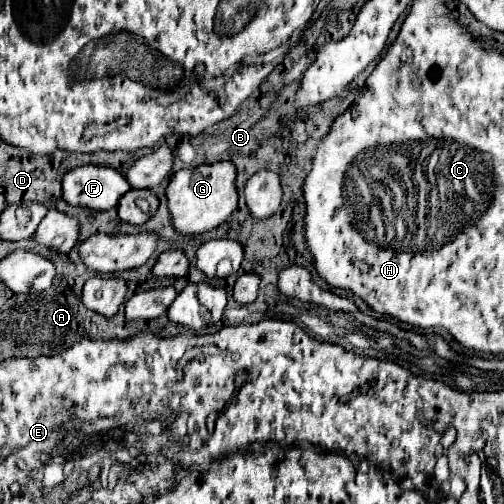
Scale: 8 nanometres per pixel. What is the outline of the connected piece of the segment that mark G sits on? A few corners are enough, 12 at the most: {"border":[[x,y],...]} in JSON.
{"border":[[226,161],[174,173],[166,205],[176,233],[222,225],[238,205]]}

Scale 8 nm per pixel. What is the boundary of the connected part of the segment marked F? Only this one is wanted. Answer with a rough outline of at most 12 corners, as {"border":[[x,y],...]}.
{"border":[[82,165],[62,179],[70,207],[108,211],[130,191],[112,167]]}

